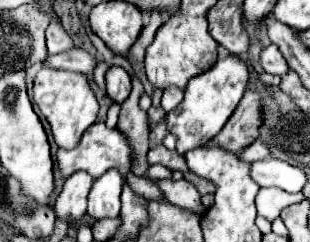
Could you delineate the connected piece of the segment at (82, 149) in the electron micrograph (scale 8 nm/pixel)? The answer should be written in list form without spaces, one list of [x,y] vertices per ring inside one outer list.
[[[95,122],[91,128],[87,128],[87,132],[79,140],[77,148],[57,152],[57,164],[59,164],[59,170],[65,178],[77,170],[87,170],[93,178],[99,178],[109,168],[117,168],[121,174],[127,174],[129,164],[131,164],[131,156],[133,156],[133,150],[131,150],[129,140],[125,136],[109,136],[109,128],[105,126],[105,122]]]

